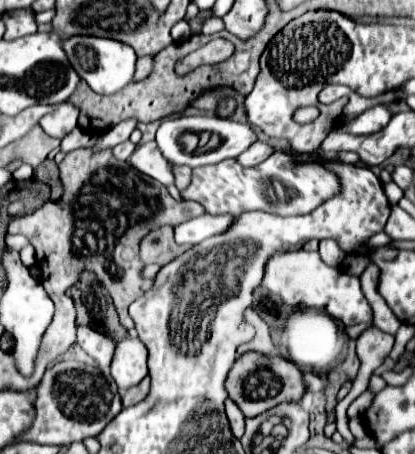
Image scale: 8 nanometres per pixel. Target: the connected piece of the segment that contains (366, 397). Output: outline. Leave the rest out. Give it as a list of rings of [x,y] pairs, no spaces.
[[[366,388],[366,390],[350,404],[350,408],[348,408],[348,418],[354,418],[354,416],[364,414],[364,412],[370,408],[372,400],[374,400],[374,392],[372,392],[370,388]]]

